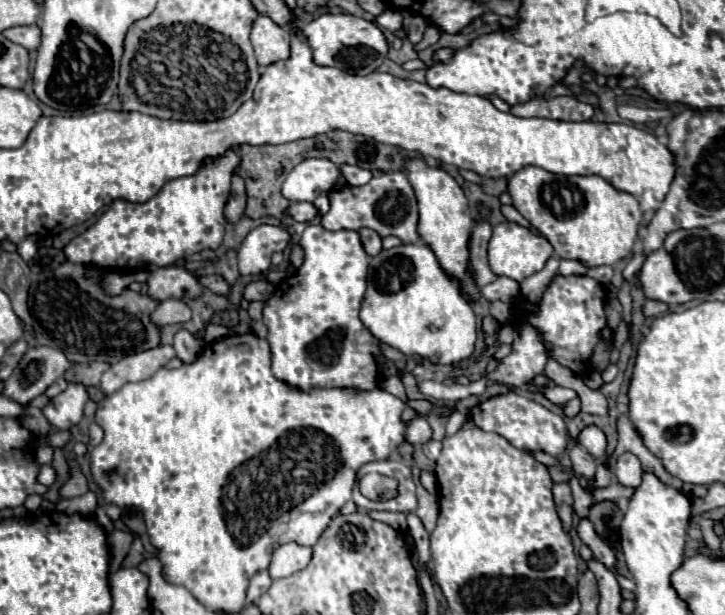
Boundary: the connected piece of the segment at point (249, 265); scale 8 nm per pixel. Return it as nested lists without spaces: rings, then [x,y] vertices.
[[[259,225],[239,245],[237,261],[241,275],[265,273],[271,267],[271,255],[283,251],[291,243],[291,235],[283,227]]]

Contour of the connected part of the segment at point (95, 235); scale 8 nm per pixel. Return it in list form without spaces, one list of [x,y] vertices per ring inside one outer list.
[[[229,149],[217,159],[203,159],[195,175],[167,181],[161,191],[145,203],[115,199],[87,231],[65,245],[63,253],[67,261],[91,265],[101,271],[115,267],[145,269],[167,267],[203,249],[217,251],[225,235],[223,209],[229,201],[229,183],[239,163],[241,157],[237,149]]]

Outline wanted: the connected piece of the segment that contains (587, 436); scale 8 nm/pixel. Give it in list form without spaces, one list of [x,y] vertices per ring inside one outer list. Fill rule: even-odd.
[[[595,425],[583,427],[579,437],[577,437],[577,443],[581,447],[585,447],[589,451],[589,455],[599,459],[601,463],[607,461],[607,439],[605,439],[605,433],[599,427],[595,427]]]

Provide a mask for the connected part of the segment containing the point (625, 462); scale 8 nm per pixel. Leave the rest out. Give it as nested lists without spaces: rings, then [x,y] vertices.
[[[623,453],[617,459],[615,475],[617,475],[621,485],[625,485],[625,487],[637,487],[637,483],[641,483],[643,467],[641,467],[639,459],[633,453]]]

